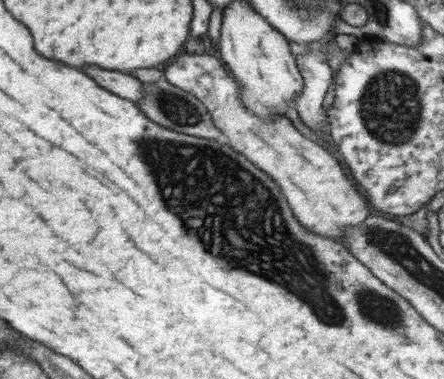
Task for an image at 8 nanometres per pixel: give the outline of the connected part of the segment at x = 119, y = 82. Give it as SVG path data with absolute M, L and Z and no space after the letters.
M86 66L82 68L84 74L88 74L90 78L94 78L98 82L98 86L114 92L119 97L130 99L137 102L143 97L143 83L137 77L128 73L112 72L112 70L102 70L102 68L94 68L94 66Z

